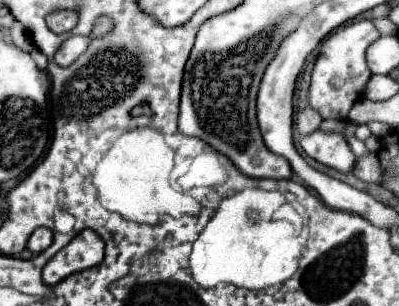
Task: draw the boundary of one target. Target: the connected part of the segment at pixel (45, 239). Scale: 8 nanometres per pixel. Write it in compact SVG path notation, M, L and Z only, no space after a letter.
M41 227L41 229L35 229L33 231L33 235L31 235L29 243L27 243L27 249L29 251L35 251L35 255L37 255L37 253L45 251L51 243L53 243L53 231Z

